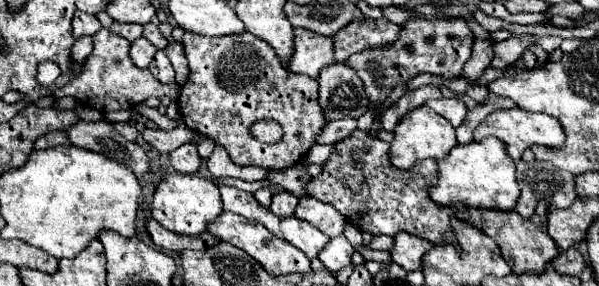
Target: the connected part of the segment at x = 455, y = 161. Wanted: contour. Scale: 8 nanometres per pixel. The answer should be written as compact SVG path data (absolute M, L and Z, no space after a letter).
M486 137L480 143L456 145L446 161L438 161L438 183L430 189L430 197L446 207L476 207L514 211L520 187L516 181L516 163L506 151L506 145L496 137Z

